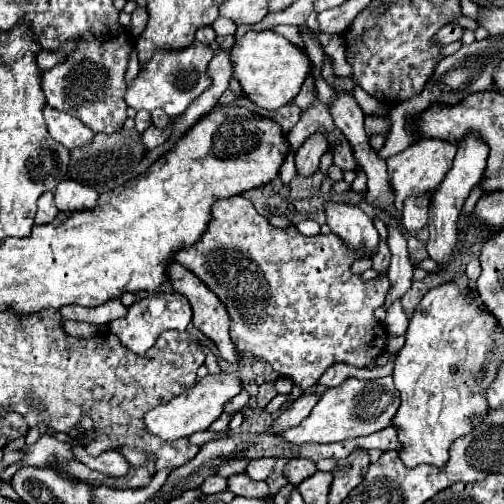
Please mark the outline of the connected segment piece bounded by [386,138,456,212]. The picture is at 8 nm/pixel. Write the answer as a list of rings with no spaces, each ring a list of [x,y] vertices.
[[[420,138],[418,142],[414,142],[414,146],[408,146],[398,156],[390,156],[386,162],[388,162],[388,174],[392,176],[392,188],[396,190],[396,210],[402,212],[402,202],[408,198],[408,194],[418,196],[428,190],[434,192],[448,174],[448,170],[452,168],[454,154],[456,154],[454,142],[442,142],[438,138],[434,140]]]

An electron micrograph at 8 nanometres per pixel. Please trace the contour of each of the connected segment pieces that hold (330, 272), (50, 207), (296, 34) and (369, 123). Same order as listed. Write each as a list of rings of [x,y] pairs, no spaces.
[[[242,194],[240,196],[232,196],[232,198],[226,198],[226,200],[218,200],[214,206],[212,206],[212,220],[208,222],[208,228],[206,228],[206,234],[194,244],[194,246],[188,246],[188,248],[182,248],[174,254],[174,260],[180,262],[184,268],[188,268],[190,272],[194,272],[220,300],[224,300],[226,304],[226,310],[228,310],[228,316],[230,316],[230,336],[234,340],[234,346],[238,352],[250,352],[254,356],[260,356],[262,360],[266,360],[274,372],[278,376],[286,376],[290,378],[296,386],[300,388],[310,388],[318,382],[318,378],[336,362],[344,362],[344,364],[350,364],[350,366],[356,366],[356,368],[374,368],[376,366],[376,358],[384,352],[386,348],[386,340],[388,340],[388,332],[384,328],[382,322],[378,322],[374,318],[374,310],[378,306],[382,306],[386,302],[386,294],[388,294],[388,288],[390,288],[390,280],[384,276],[384,278],[378,278],[378,280],[362,280],[360,274],[352,274],[350,272],[350,266],[354,260],[358,260],[358,254],[350,254],[346,250],[346,246],[342,246],[342,238],[338,238],[336,234],[318,234],[318,236],[304,236],[300,234],[294,226],[290,230],[280,230],[280,228],[274,228],[272,224],[268,224],[268,220],[264,216],[260,216],[254,208],[254,204],[250,200],[246,200]]]
[[[44,192],[38,198],[38,212],[36,212],[36,224],[48,224],[56,218],[58,208],[54,206],[54,194],[52,192]]]
[[[277,25],[273,29],[278,34],[283,35],[289,42],[300,47],[305,48],[305,45],[300,37],[300,28],[292,25]]]
[[[366,116],[364,125],[368,136],[379,133],[388,133],[391,130],[391,125],[385,117]]]

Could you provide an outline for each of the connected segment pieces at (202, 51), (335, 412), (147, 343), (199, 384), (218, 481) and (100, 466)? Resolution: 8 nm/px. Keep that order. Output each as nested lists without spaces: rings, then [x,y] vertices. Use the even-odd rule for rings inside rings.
[[[200,42],[190,44],[186,50],[158,50],[158,54],[154,54],[154,58],[150,58],[150,62],[146,62],[146,66],[140,68],[138,76],[128,84],[124,94],[126,104],[134,110],[148,112],[162,108],[170,118],[180,116],[190,106],[190,102],[210,86],[206,66],[212,56],[214,50]]]
[[[392,376],[376,378],[376,380],[348,378],[336,388],[328,388],[324,396],[318,400],[318,404],[312,408],[310,416],[304,418],[300,426],[278,434],[278,438],[292,444],[304,444],[304,442],[326,444],[326,442],[340,442],[356,436],[368,436],[388,428],[392,424],[398,406],[400,406],[400,398],[398,398],[398,390],[394,388]]]
[[[158,292],[154,296],[152,294],[144,296],[134,306],[130,306],[128,314],[124,318],[118,318],[118,320],[108,324],[108,330],[118,334],[118,338],[122,340],[122,344],[126,348],[130,348],[138,356],[144,356],[156,344],[156,338],[162,332],[166,332],[166,330],[180,330],[182,332],[182,330],[186,330],[190,320],[192,320],[192,308],[190,308],[190,302],[182,294]]]
[[[220,372],[220,374],[208,374],[200,380],[194,382],[194,386],[190,386],[190,390],[184,390],[184,394],[178,394],[176,398],[172,398],[170,402],[150,410],[144,418],[146,428],[156,434],[158,438],[162,438],[164,442],[172,442],[184,436],[190,436],[194,432],[206,430],[222,412],[224,412],[224,404],[228,400],[232,400],[236,394],[242,392],[242,380],[238,376],[234,376],[232,372]]]
[[[212,476],[200,486],[200,490],[204,494],[218,494],[218,492],[224,492],[226,488],[228,488],[226,486],[226,478],[222,478],[222,476]]]
[[[76,446],[72,451],[76,458],[86,462],[88,468],[98,470],[98,472],[102,472],[106,476],[120,478],[120,476],[124,476],[132,468],[130,462],[122,454],[118,454],[118,452],[106,452],[106,454],[100,454],[100,456],[92,458],[92,456],[88,456],[84,447]]]

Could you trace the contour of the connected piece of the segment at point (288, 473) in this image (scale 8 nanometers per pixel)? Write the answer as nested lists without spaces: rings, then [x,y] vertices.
[[[292,458],[284,468],[286,480],[294,486],[298,486],[302,480],[312,476],[314,472],[316,472],[316,464],[312,460],[306,460],[306,458]]]

